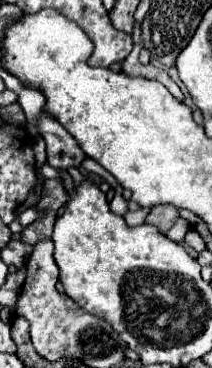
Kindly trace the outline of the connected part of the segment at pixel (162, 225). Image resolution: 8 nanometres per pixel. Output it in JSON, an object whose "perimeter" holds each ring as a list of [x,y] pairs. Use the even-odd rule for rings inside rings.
{"perimeter":[[[155,206],[151,208],[149,216],[145,218],[145,224],[153,224],[157,226],[157,230],[161,234],[167,234],[167,230],[171,228],[171,224],[179,218],[179,210],[173,206]]]}

